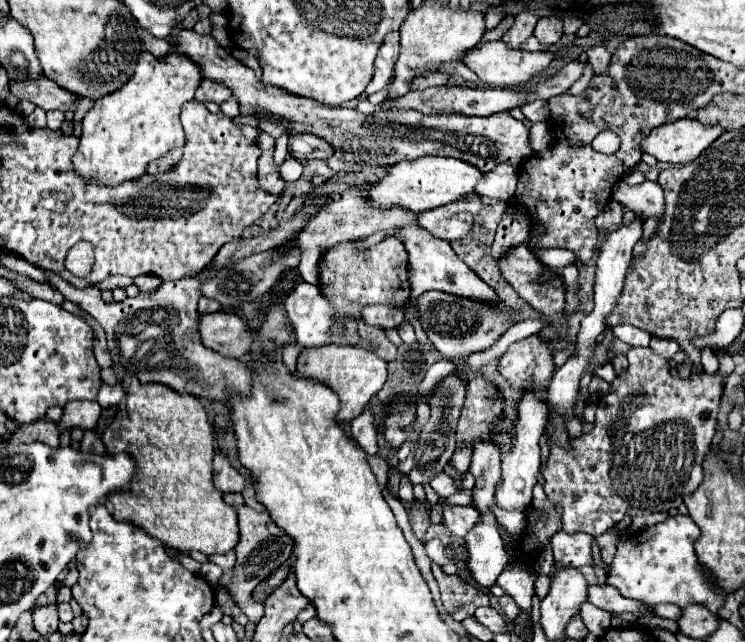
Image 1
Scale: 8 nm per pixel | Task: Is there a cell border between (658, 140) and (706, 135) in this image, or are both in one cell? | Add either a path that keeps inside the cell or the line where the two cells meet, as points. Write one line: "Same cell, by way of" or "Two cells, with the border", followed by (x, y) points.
Same cell, by way of (661, 144), (671, 144)

